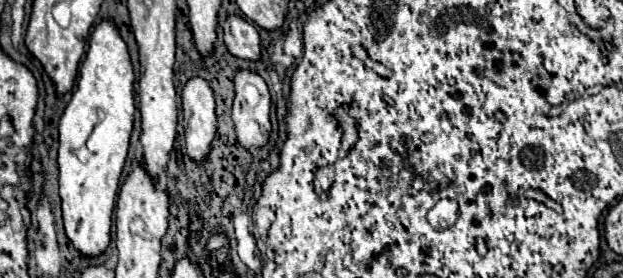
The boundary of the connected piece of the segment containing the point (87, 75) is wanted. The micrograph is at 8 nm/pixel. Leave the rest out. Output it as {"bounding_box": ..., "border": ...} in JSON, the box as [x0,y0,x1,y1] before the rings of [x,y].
{"bounding_box":[59,22,133,256],"border":[[[101,22],[89,40],[77,88],[59,120],[59,196],[65,234],[81,256],[101,256],[111,238],[111,214],[133,130],[133,66],[127,46],[111,22]]]}

